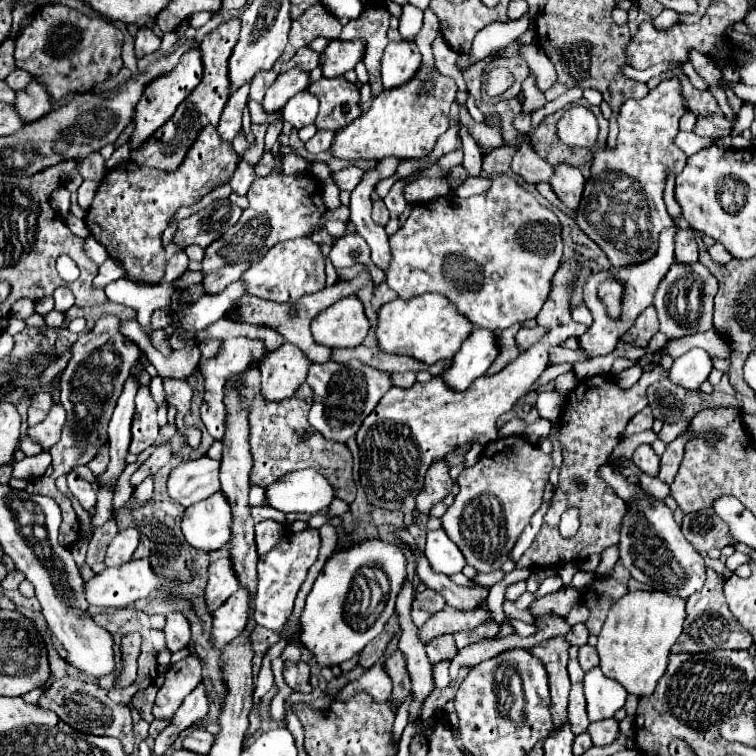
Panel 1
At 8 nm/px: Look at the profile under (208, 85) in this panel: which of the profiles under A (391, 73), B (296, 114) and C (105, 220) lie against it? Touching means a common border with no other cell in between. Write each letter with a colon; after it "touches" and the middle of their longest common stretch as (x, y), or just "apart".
A: apart
B: apart
C: touches (182, 160)

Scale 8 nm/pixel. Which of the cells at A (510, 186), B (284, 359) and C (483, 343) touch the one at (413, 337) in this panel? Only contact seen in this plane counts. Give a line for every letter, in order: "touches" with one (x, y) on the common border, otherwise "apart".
A: touches (445, 298)
B: apart
C: touches (462, 343)

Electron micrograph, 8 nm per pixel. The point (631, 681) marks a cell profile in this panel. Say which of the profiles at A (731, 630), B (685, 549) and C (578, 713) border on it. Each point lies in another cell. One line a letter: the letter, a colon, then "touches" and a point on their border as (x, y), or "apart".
A: touches (683, 626)
B: touches (669, 593)
C: apart

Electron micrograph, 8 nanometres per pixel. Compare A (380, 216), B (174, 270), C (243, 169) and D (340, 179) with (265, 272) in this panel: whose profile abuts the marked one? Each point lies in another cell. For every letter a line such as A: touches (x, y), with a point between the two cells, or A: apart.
A: apart
B: apart
C: apart
D: apart

